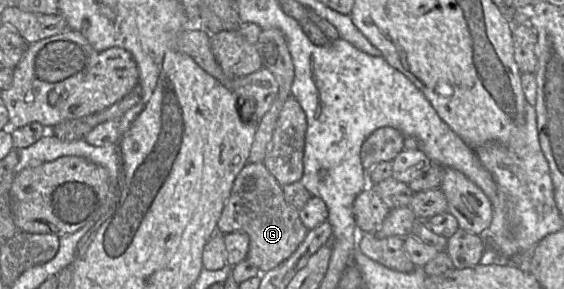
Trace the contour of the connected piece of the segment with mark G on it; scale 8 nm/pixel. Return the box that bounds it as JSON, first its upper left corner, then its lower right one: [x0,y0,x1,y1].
[217,163,308,273]

